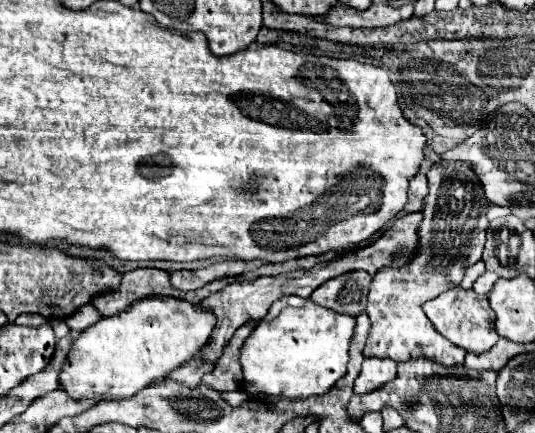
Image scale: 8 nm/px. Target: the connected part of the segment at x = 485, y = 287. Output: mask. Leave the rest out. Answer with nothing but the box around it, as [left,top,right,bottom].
[473,272,497,294]

